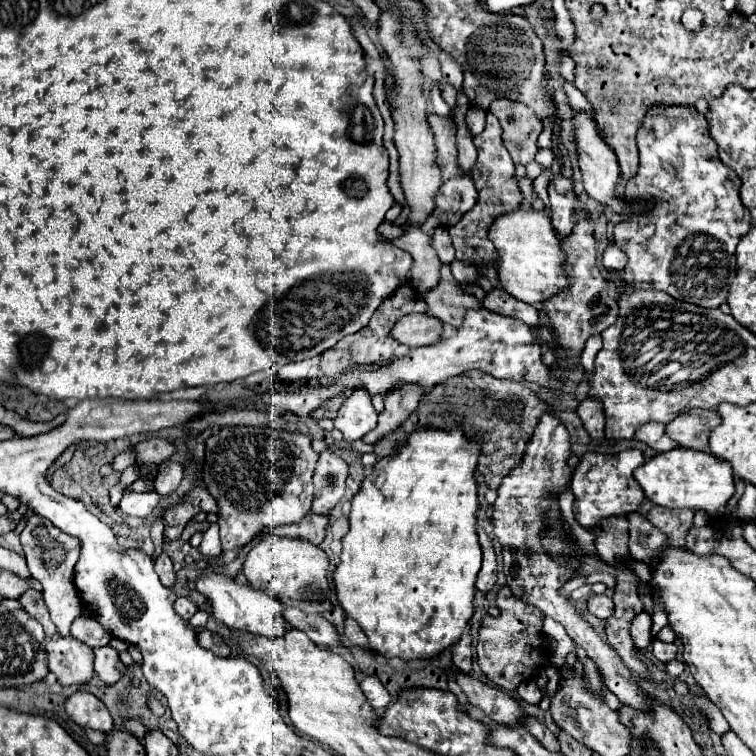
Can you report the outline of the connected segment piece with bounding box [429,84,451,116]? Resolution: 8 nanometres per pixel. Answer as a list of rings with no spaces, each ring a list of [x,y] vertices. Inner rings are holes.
[[[433,84],[431,86],[431,92],[429,92],[429,98],[431,98],[431,106],[433,106],[433,112],[437,116],[451,116],[451,108],[445,104],[445,100],[441,98],[441,92],[439,92],[439,86]]]

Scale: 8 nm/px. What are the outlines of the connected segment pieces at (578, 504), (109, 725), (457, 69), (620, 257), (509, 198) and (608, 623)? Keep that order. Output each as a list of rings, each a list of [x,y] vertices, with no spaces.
[[[623,450],[619,454],[585,454],[573,472],[575,478],[571,480],[571,492],[575,496],[575,520],[587,530],[597,530],[601,528],[601,520],[605,518],[629,516],[631,512],[637,512],[641,508],[645,494],[633,478],[633,470],[643,462],[645,456],[641,450]]]
[[[77,690],[75,694],[71,694],[65,702],[65,710],[71,716],[71,720],[81,728],[93,728],[101,732],[113,730],[113,718],[109,710],[97,696],[89,692]]]
[[[445,52],[439,54],[439,64],[441,64],[441,72],[443,72],[445,80],[447,80],[455,90],[459,90],[461,84],[463,84],[461,64],[459,64],[455,58],[451,58],[449,54],[445,54]]]
[[[607,246],[607,250],[603,252],[603,266],[607,268],[607,270],[611,270],[611,272],[621,272],[623,268],[625,268],[625,264],[627,264],[627,258],[625,258],[625,252],[621,250],[621,248],[617,248],[617,246]]]
[[[487,112],[487,126],[479,136],[473,138],[473,144],[477,148],[477,162],[471,168],[471,174],[473,174],[473,182],[479,190],[479,202],[453,228],[449,228],[449,234],[451,234],[453,246],[457,250],[455,260],[471,262],[475,266],[489,266],[499,260],[497,248],[489,240],[489,226],[501,214],[511,214],[513,210],[519,210],[523,206],[523,196],[517,186],[515,166],[501,140],[501,126],[499,126],[497,116]]]
[[[615,602],[615,612],[605,620],[605,634],[615,652],[623,658],[633,674],[639,678],[651,678],[647,666],[635,656],[637,648],[629,634],[631,620],[643,610],[643,602]]]

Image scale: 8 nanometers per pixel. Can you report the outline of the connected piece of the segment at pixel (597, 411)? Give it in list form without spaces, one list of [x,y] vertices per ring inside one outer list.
[[[595,398],[583,400],[583,402],[577,406],[577,414],[579,414],[579,418],[583,420],[583,426],[585,426],[585,430],[589,432],[589,436],[591,436],[593,440],[603,440],[601,416],[605,416],[605,414],[603,414],[601,402],[595,400]]]

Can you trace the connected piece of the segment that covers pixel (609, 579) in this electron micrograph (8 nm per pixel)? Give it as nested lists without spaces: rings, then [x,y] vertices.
[[[604,571],[595,572],[587,577],[587,583],[593,584],[596,582],[602,582],[608,588],[614,588],[616,584],[614,576]]]

